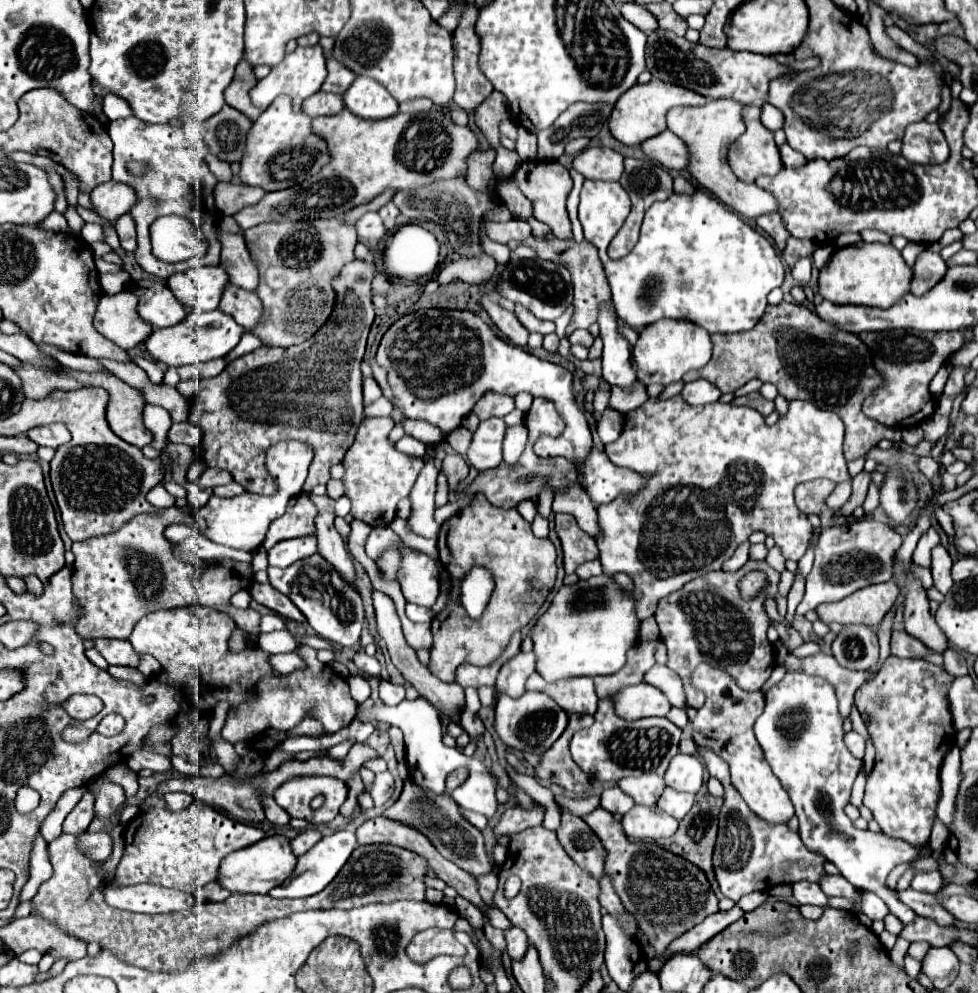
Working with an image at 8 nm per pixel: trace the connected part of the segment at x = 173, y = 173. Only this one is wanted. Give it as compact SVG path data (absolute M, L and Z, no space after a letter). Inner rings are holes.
M131 116L131 118L125 118L125 120L111 122L109 124L109 136L115 144L111 178L115 182L129 184L137 194L137 202L131 208L131 216L137 224L135 260L145 272L165 280L171 274L177 274L177 262L167 264L167 262L161 262L159 258L153 256L151 240L149 240L149 226L159 216L169 216L169 214L184 216L193 222L193 218L189 218L189 216L193 216L193 212L197 214L197 210L203 210L198 206L193 208L193 196L187 196L193 190L193 184L199 180L199 166L201 166L203 160L197 154L197 150L187 142L187 138L183 136L183 130L175 128L171 124L147 124L147 122L141 122L139 118L135 118L135 116ZM125 160L149 162L151 170L149 170L149 174L139 176L139 178L131 176L131 174L123 174L123 162ZM155 200L159 200L159 204Z

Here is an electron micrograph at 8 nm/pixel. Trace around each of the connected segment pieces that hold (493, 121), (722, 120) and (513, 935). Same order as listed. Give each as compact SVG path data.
M493 90L491 96L487 96L477 108L475 108L475 124L479 126L479 130L483 132L483 136L487 138L487 142L493 146L495 142L499 142L501 134L499 134L499 122L509 118L509 104L507 98Z
M709 100L705 106L697 108L671 108L667 112L667 128L677 134L689 150L689 164L685 166L685 170L723 204L753 220L763 214L777 212L777 200L757 184L741 182L727 164L727 150L731 142L735 142L745 132L741 106L743 104L733 100Z
M509 926L507 930L503 930L503 934L507 940L507 954L513 960L523 958L525 950L527 950L527 934L519 926Z

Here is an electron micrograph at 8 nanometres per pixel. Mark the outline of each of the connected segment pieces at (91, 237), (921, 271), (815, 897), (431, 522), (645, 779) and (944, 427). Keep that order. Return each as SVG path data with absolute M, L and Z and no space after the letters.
M85 222L83 228L81 228L81 238L85 242L103 242L103 230L101 230L101 224L89 224Z
M931 250L921 252L913 264L911 292L913 294L925 294L925 290L935 286L939 282L939 278L945 276L945 272L947 272L947 264L939 254L935 254Z
M795 882L793 884L793 898L797 904L813 904L813 906L827 906L827 896L819 890L813 882Z
M427 460L411 494L411 514L407 518L407 528L423 538L437 538L439 524L435 522L435 480L437 470L433 460Z
M645 774L641 778L623 778L619 780L619 788L641 806L655 806L657 798L665 790L665 780L655 774Z
M933 414L933 416L929 416L921 424L921 428L925 432L925 440L935 442L935 440L939 440L939 438L943 438L947 434L947 430L949 430L949 418L945 418L941 414Z

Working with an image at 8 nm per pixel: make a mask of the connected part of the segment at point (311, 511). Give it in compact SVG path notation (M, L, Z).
M297 494L297 498L289 500L287 512L269 526L263 546L271 550L281 540L315 534L315 516L317 508L309 502L309 498L305 498L305 494Z

